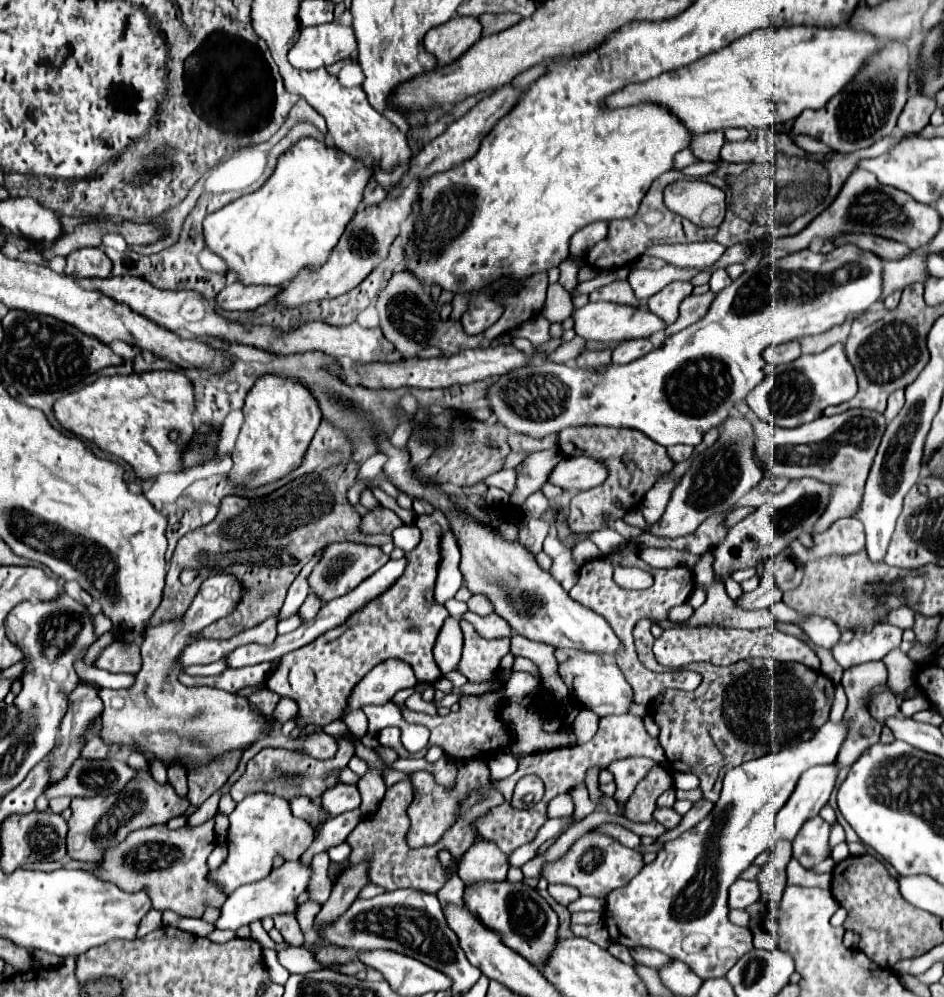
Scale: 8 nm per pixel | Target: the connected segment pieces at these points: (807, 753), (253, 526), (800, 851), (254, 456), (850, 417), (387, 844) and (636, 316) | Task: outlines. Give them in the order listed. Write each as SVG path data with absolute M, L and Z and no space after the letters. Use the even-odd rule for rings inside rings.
M842 719L838 723L826 721L810 741L798 743L794 747L768 753L764 757L746 761L730 771L726 771L722 781L722 791L714 809L706 819L696 823L692 829L684 831L674 841L666 841L658 851L658 859L646 865L628 885L614 889L606 899L606 927L612 941L626 947L650 947L666 953L668 957L680 959L690 965L690 969L702 979L726 977L730 967L750 949L753 936L748 927L738 927L728 921L728 887L752 865L752 861L766 849L772 839L772 821L776 813L784 807L792 795L798 779L804 771L816 765L834 763L846 735L850 721Z
M348 461L346 465L336 465L296 477L266 497L250 499L240 495L226 495L212 523L186 533L178 541L170 569L166 573L164 595L160 607L150 617L150 625L180 621L184 617L184 609L190 607L204 579L210 575L230 573L244 589L242 599L228 617L218 619L200 631L200 639L230 639L236 633L242 633L250 627L256 627L264 619L274 617L280 611L292 581L324 545L332 541L356 541L378 547L390 543L390 535L362 533L360 511L346 497L356 477L358 463ZM188 567L196 569L198 575L190 585L182 587L178 577Z
M814 817L812 821L808 821L808 825L804 825L804 829L800 829L792 847L794 847L794 857L800 861L802 867L812 869L824 859L828 859L830 855L828 837L830 837L828 823L822 821L820 817Z
M264 373L256 379L244 401L244 425L232 451L234 467L228 477L234 483L258 487L280 479L300 465L300 459L322 421L322 411L310 389L294 377Z
M850 409L846 413L834 417L818 417L812 423L794 427L794 429L780 429L774 427L758 417L750 419L754 429L754 457L760 463L764 473L784 475L790 479L800 477L816 477L820 481L836 483L836 493L830 499L828 509L824 511L822 521L814 525L812 533L820 533L830 523L842 517L854 517L862 505L864 497L864 483L880 445L882 433L886 429L886 419L880 413L872 413L866 409Z
M408 781L390 785L384 799L382 799L382 803L380 803L380 807L378 807L378 811L372 813L372 815L366 815L354 827L354 831L346 837L346 843L352 847L352 853L350 853L348 861L344 865L330 863L328 877L332 881L336 881L338 875L344 873L346 869L350 869L358 863L366 863L368 883L380 885L386 891L418 889L418 891L424 891L424 893L436 893L446 881L446 871L442 869L442 865L438 861L438 851L442 847L446 847L458 859L474 843L474 835L478 831L476 829L448 829L446 837L442 837L442 841L438 841L436 845L410 849L406 845L406 831L408 831L408 825L410 825L406 809L408 809L410 803L412 803L412 785Z
M598 301L598 303L588 303L582 309L574 311L574 329L576 335L584 337L586 341L600 341L600 343L618 343L626 339L636 339L636 337L652 337L658 331L664 331L668 325L654 315L652 311L644 307L632 307L632 305L620 305L620 303L608 303L608 301Z

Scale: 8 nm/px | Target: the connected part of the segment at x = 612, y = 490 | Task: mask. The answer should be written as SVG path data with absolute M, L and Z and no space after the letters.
M580 427L562 429L558 433L558 447L564 455L586 455L602 461L608 469L608 479L590 491L582 491L570 501L568 529L572 533L594 533L608 527L610 519L622 519L628 511L638 509L646 491L658 481L660 475L674 467L674 461L666 455L666 449L656 441L636 433L636 429L612 429L612 427Z

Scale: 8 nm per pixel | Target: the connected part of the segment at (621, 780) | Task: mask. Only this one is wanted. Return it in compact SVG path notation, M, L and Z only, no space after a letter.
M640 757L640 759L624 759L624 761L614 761L608 771L610 771L614 777L614 783L616 784L616 795L614 795L614 801L618 805L624 805L634 787L640 783L640 781L647 775L652 767L664 767L666 761L662 763L656 763L652 759L646 759L646 757Z

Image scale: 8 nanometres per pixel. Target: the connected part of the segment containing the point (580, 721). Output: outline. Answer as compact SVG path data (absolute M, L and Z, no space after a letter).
M589 709L580 711L572 726L577 744L584 744L592 739L598 730L599 719L599 716Z

